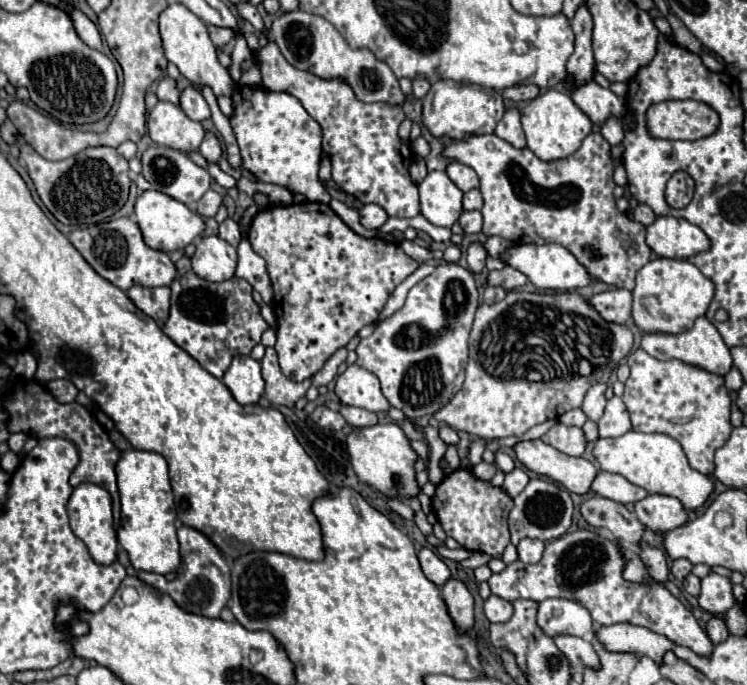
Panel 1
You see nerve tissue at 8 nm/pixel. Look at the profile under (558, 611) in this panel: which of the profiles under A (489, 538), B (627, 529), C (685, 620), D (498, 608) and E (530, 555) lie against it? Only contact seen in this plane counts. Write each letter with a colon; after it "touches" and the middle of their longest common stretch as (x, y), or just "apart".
A: apart
B: apart
C: touches (575, 602)
D: apart
E: apart

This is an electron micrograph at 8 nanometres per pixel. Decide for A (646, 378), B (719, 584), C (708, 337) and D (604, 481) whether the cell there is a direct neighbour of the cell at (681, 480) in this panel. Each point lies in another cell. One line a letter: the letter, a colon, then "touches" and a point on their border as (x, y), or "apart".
A: touches (680, 447)
B: apart
C: apart
D: touches (624, 477)

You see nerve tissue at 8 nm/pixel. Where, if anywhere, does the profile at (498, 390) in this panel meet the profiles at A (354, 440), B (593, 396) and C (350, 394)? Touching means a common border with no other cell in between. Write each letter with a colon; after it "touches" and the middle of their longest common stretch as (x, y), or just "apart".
A: apart
B: touches (593, 385)
C: apart

